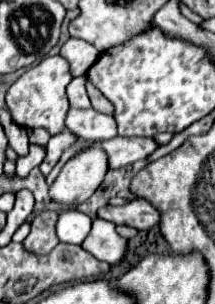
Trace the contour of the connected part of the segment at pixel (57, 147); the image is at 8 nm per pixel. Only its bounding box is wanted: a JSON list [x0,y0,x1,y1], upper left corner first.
[41,129,77,175]

